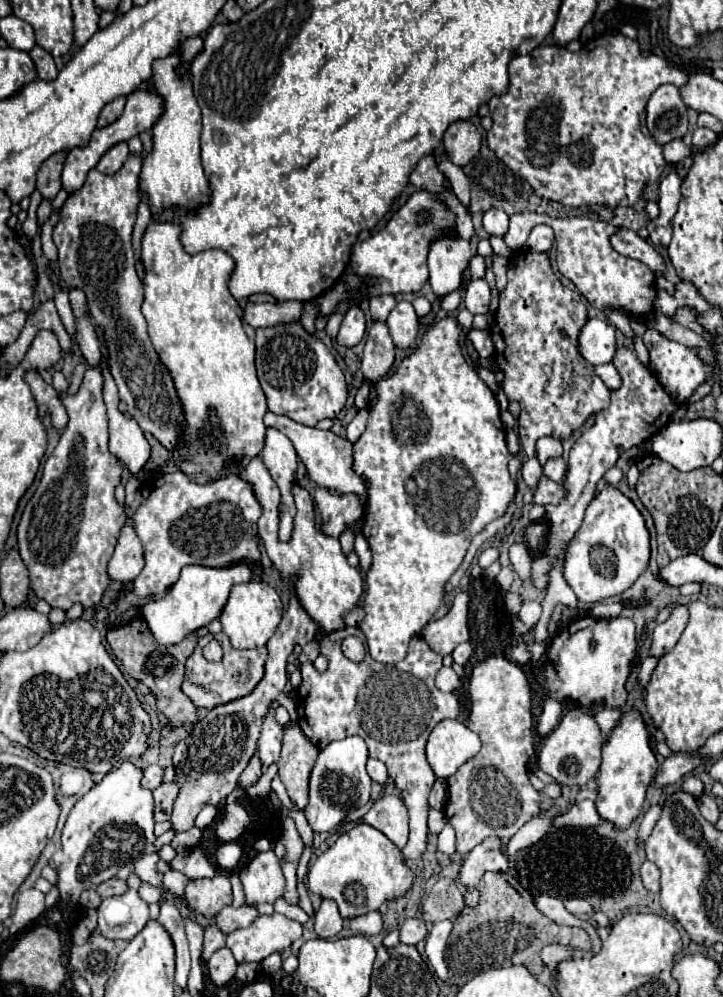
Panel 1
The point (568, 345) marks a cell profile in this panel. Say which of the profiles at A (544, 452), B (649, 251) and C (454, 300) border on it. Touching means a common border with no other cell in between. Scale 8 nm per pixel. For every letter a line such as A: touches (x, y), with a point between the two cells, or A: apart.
A: touches (545, 436)
B: apart
C: apart

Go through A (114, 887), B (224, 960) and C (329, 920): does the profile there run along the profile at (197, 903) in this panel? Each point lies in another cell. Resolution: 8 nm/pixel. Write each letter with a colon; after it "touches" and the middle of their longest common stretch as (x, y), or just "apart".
A: apart
B: apart
C: apart

